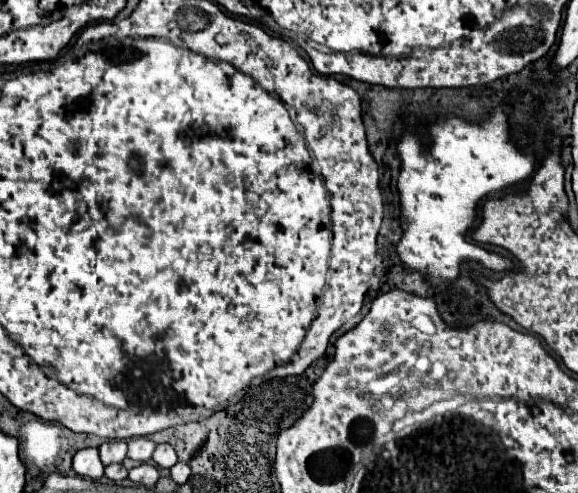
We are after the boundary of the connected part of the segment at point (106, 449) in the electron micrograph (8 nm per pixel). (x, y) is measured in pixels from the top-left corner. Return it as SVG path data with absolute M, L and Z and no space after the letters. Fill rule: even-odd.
M108 440L100 446L100 460L104 462L104 466L116 464L126 458L126 452L126 440Z

